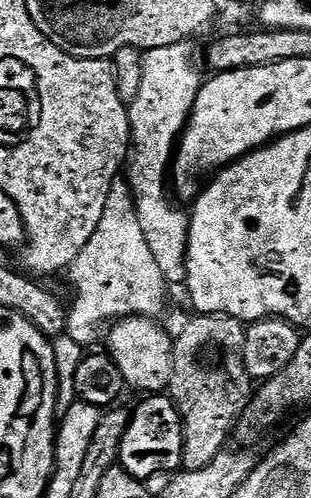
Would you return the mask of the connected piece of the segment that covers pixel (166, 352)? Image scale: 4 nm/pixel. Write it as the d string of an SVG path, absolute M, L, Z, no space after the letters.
M122 317L108 330L113 329L109 333L106 333L106 339L108 335L108 348L106 348L106 353L112 358L112 361L117 365L118 369L120 369L125 386L129 390L141 389L141 394L144 395L163 394L171 386L172 376L174 375L174 337L171 332L168 334L159 323L159 320L151 317Z

